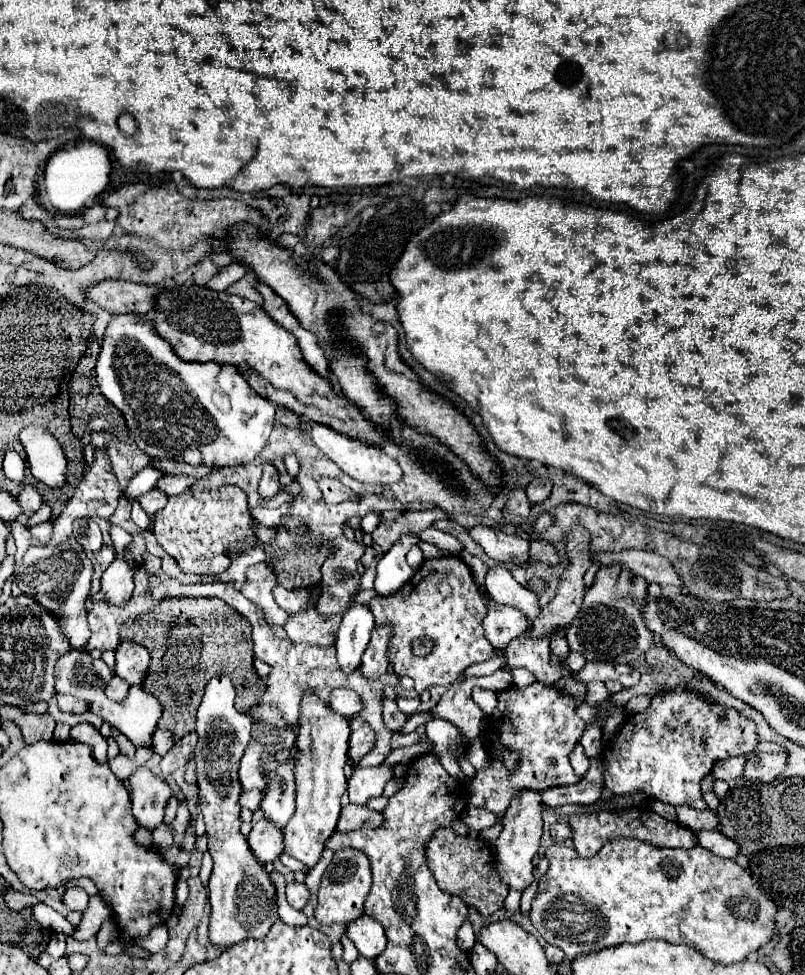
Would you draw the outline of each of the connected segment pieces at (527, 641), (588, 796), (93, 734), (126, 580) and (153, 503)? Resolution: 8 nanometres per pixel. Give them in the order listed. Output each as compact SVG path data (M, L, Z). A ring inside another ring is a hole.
M528 629L520 637L510 641L502 649L502 653L510 669L524 667L536 677L536 681L552 685L560 677L568 675L568 671L560 665L550 665L550 637L528 637Z
M596 755L590 759L588 773L578 783L544 789L540 791L540 795L542 795L542 803L548 807L590 805L600 799L600 789L604 789L604 759Z
M80 723L80 725L72 727L70 739L72 739L72 741L78 741L78 743L88 743L88 745L92 747L92 751L94 751L96 761L100 761L100 763L106 761L106 749L108 749L106 739L104 739L104 737L100 735L100 731L94 729L92 725Z
M124 551L124 559L112 561L102 575L102 587L94 595L94 601L102 601L114 607L122 607L132 599L134 581L132 581L132 555Z
M148 491L148 493L140 495L138 501L140 501L140 507L142 507L148 515L154 515L156 511L160 511L160 509L166 505L168 497L166 497L164 493L158 493L158 491Z

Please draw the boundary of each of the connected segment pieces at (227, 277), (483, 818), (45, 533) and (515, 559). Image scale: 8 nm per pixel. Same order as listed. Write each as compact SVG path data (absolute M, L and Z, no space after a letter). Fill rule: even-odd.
M234 261L234 263L230 263L228 267L224 267L218 277L210 279L206 285L208 285L210 289L224 291L224 289L230 287L234 281L242 279L246 273L248 273L248 265L246 265L246 263L240 263L240 261Z
M468 805L466 811L460 815L462 823L464 823L470 831L482 831L482 829L494 825L494 823L498 821L498 817L500 817L500 815L496 815L496 813L488 813L486 809L472 807L472 805Z
M46 521L46 523L40 523L40 525L32 525L28 531L34 539L38 539L42 545L46 545L52 537L52 523Z
M476 525L468 529L468 533L490 559L520 565L528 563L528 547L530 547L528 539L522 539L518 535L506 535L504 531L486 525Z

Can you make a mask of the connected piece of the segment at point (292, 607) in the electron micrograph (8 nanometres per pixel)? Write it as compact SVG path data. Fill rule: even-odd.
M276 585L274 587L274 597L276 597L276 603L286 611L286 613L302 613L302 611L308 611L310 607L316 607L316 601L314 601L314 591L312 589L294 589L294 591L288 591L284 589L282 585Z

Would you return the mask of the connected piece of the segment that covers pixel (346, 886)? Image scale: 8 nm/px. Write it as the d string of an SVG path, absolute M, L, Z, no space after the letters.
M342 849L334 853L332 863L326 867L322 875L322 883L318 889L318 905L314 909L314 919L320 925L334 925L334 923L350 923L352 919L362 915L364 899L372 885L372 871L370 861L358 849Z

